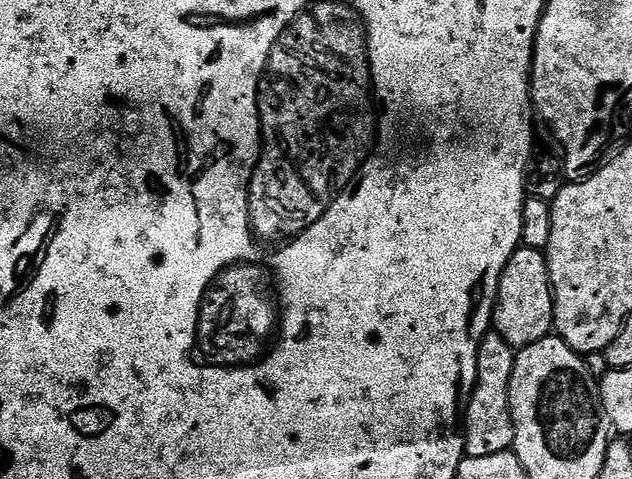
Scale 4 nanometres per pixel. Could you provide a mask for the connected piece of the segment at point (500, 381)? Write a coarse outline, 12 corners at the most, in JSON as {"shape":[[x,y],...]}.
{"shape":[[489,332],[465,407],[466,457],[514,447],[516,347]]}

